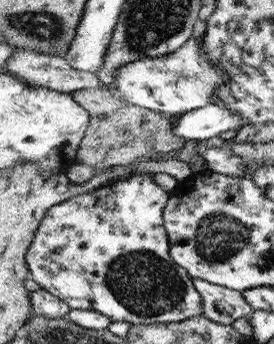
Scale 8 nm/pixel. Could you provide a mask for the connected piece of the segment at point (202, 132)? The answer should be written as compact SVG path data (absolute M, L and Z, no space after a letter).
M210 103L204 108L181 115L173 126L173 131L188 141L210 140L212 136L218 136L221 132L231 128L240 129L246 125L247 122L239 116L240 114L234 114L228 108Z

